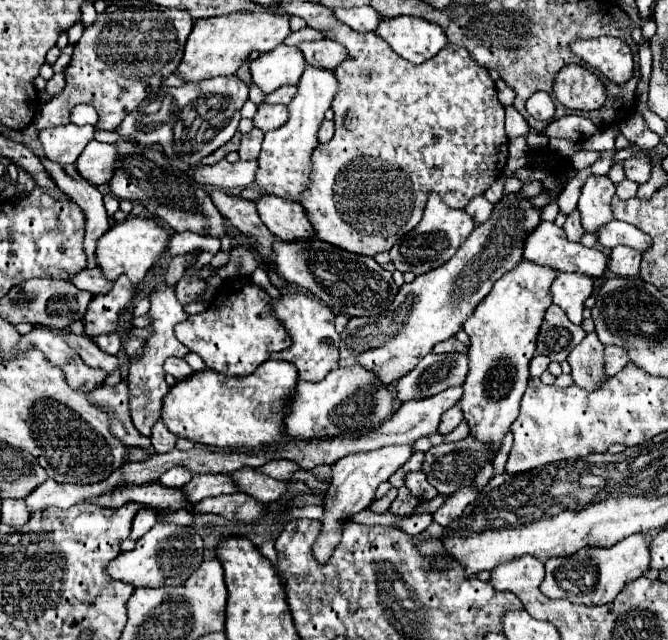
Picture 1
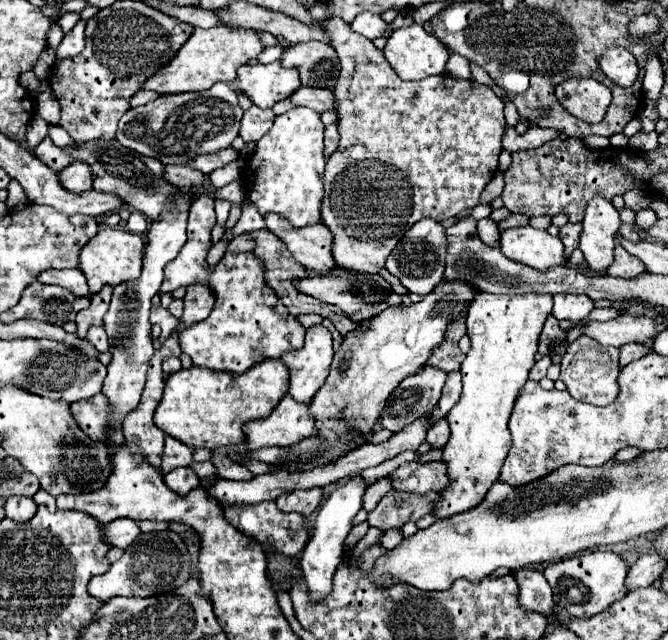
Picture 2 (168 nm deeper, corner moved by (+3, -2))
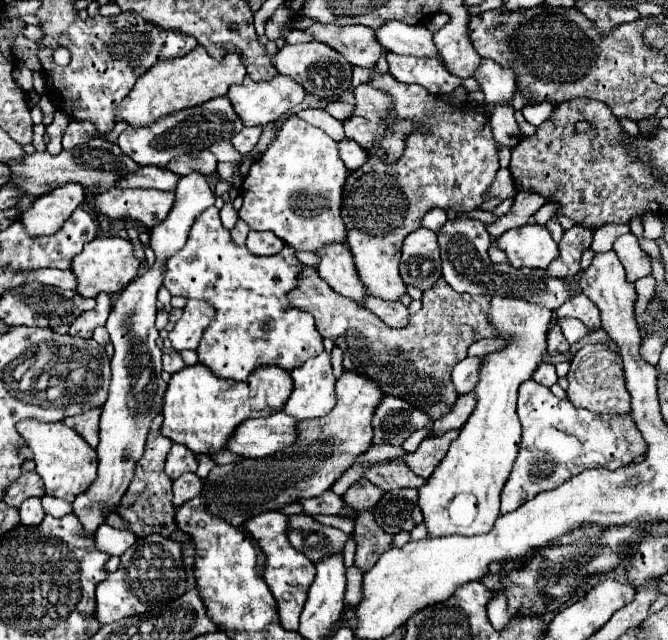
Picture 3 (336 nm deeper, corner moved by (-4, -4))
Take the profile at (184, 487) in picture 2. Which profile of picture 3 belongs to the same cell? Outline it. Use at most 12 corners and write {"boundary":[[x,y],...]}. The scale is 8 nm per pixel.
{"boundary":[[192,472],[174,480],[174,506],[200,492],[202,480]]}

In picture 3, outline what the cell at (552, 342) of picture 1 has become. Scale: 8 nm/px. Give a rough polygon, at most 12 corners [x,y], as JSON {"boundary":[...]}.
{"boundary":[[560,326],[548,332],[548,354],[562,354],[570,348]]}

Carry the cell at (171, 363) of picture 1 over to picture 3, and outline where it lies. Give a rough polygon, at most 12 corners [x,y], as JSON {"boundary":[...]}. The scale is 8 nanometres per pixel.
{"boundary":[[180,352],[164,354],[164,370],[174,372],[184,368]]}

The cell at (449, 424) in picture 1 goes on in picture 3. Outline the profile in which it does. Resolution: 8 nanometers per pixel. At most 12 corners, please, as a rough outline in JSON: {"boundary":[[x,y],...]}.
{"boundary":[[458,430],[442,438],[422,440],[404,456],[422,478],[442,462]]}

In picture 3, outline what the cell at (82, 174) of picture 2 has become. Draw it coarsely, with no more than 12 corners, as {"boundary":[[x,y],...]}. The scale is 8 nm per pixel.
{"boundary":[[78,182],[38,196],[20,220],[30,236],[54,234],[80,204]]}

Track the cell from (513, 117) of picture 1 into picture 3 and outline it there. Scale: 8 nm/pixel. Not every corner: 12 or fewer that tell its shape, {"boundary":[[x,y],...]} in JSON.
{"boundary":[[482,60],[474,78],[486,104],[508,104],[516,82],[512,70]]}

